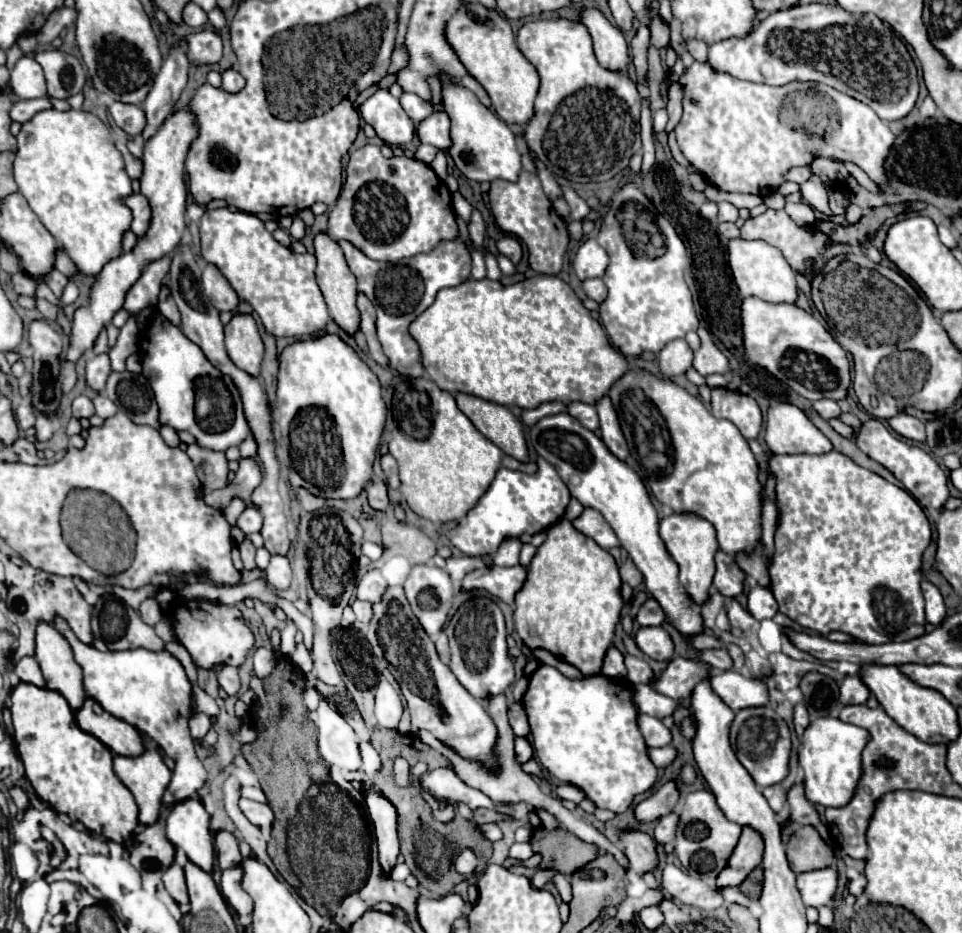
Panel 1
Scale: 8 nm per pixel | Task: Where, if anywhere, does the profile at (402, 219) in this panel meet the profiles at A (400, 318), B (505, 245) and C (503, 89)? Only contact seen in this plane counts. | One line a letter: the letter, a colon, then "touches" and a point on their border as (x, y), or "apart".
A: touches (395, 261)
B: apart
C: apart

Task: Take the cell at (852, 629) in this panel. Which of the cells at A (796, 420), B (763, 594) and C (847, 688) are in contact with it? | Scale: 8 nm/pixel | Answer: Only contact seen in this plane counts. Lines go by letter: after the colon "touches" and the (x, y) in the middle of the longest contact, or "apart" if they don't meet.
A: touches (803, 453)
B: touches (775, 598)
C: apart

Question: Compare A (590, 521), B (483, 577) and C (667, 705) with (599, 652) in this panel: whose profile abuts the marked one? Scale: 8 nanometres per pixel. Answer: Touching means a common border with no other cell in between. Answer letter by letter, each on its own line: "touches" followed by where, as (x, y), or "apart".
A: touches (589, 538)
B: touches (522, 586)
C: apart

